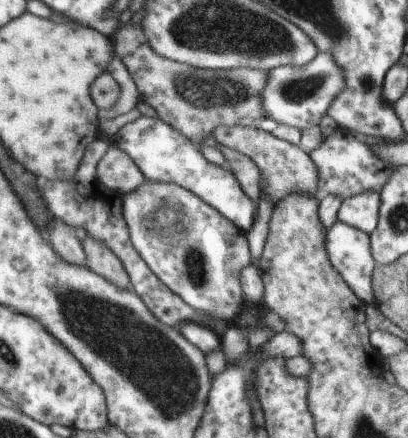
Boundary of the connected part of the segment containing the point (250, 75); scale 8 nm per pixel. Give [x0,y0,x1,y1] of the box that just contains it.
[114,22,269,146]

